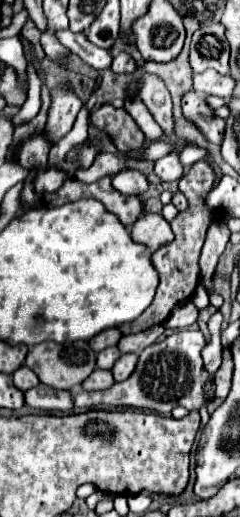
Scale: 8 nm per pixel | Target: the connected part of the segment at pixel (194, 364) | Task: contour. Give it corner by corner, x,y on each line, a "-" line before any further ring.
180,330
170,336
166,336
162,342
156,342
140,352
138,366
132,372
132,376
124,382
116,382
108,390
100,392
76,392
74,404
78,408
92,408
98,404
108,406
134,406
144,410
154,410
158,414
170,414
176,406
184,406
188,410
200,410
202,406
208,406
212,398
206,396
206,382
210,380
210,374
204,368
202,362
202,348
206,346
205,337
200,330

